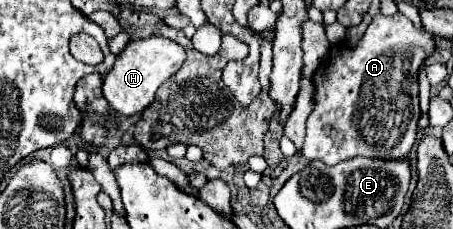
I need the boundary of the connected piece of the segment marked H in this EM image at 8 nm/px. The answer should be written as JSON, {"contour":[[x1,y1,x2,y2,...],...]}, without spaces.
{"contour":[[149,37,149,39,133,39,127,47,117,55,113,69,103,77,103,97,109,101,109,107,121,115,137,115,141,113,155,97,155,91,173,77,185,61,185,49,165,37]]}

